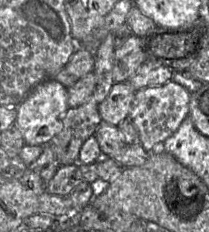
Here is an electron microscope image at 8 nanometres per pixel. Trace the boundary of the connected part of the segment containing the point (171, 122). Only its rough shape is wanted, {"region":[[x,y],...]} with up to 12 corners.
{"region":[[169,81],[135,92],[128,115],[153,151],[189,115],[191,93]]}

